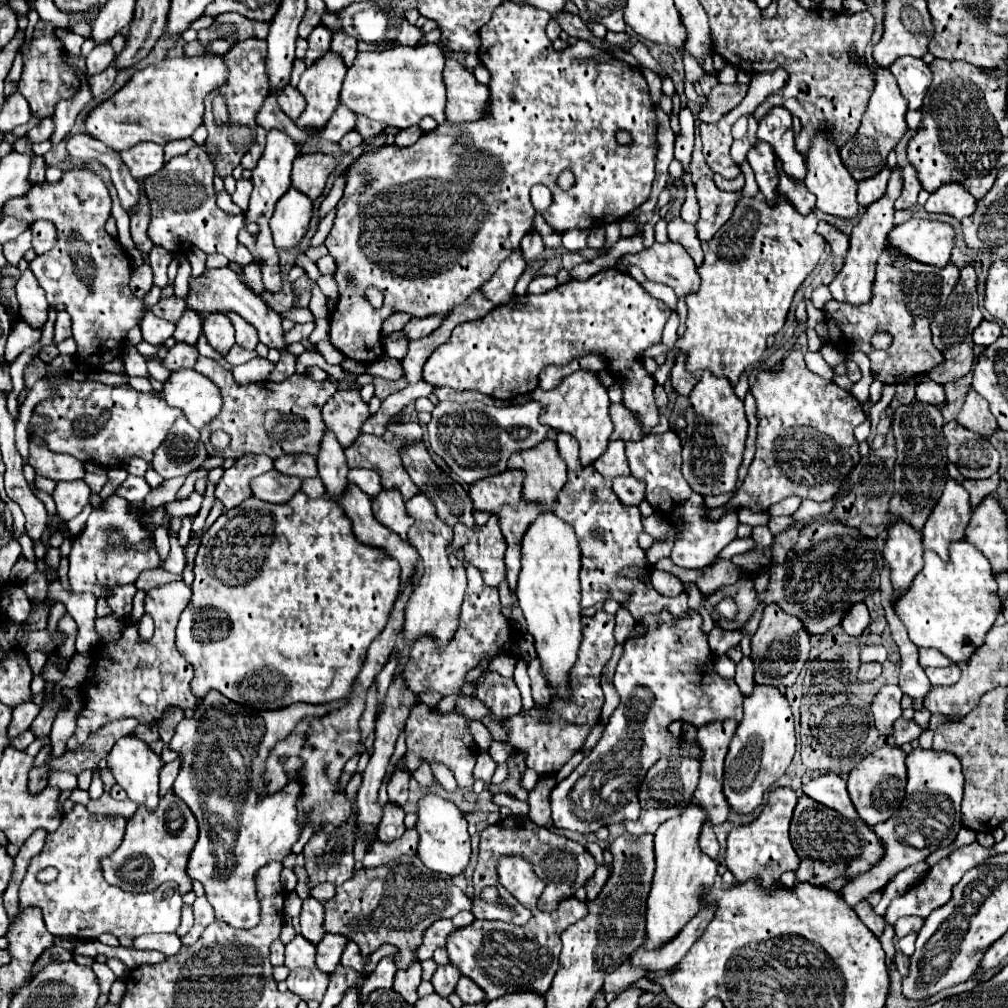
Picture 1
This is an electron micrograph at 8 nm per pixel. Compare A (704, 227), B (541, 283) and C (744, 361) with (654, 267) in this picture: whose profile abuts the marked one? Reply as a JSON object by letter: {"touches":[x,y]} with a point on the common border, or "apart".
{"A":"apart","B":"apart","C":{"touches":[699,284]}}

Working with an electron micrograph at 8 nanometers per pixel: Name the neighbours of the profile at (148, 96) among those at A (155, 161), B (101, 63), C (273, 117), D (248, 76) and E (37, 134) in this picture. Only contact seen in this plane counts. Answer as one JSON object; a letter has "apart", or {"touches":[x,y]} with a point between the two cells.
{"A":{"touches":[142,142]},"B":"apart","C":"apart","D":{"touches":[218,88]},"E":"apart"}

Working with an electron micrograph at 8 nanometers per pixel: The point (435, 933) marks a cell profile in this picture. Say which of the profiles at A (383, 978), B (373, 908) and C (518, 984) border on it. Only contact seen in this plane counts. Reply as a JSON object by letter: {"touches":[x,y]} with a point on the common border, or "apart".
{"A":"apart","B":{"touches":[426,931]},"C":{"touches":[448,936]}}

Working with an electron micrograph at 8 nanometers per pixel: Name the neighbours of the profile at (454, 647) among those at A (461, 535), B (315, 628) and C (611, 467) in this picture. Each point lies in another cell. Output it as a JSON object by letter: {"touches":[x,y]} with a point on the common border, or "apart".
{"A":{"touches":[481,576]},"B":"apart","C":"apart"}

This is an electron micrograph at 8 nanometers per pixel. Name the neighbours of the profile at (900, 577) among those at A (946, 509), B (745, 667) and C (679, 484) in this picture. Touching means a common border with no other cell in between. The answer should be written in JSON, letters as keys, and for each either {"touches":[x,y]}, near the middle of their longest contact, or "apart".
{"A":{"touches":[921,541]},"B":"apart","C":"apart"}

